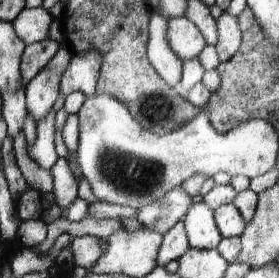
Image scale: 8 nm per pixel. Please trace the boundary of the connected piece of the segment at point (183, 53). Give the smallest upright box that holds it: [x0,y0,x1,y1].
[166,16,208,62]

